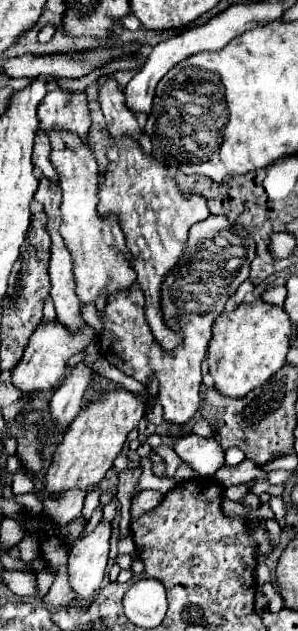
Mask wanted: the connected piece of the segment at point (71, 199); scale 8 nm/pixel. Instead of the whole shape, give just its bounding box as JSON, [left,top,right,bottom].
[50,129,134,303]

